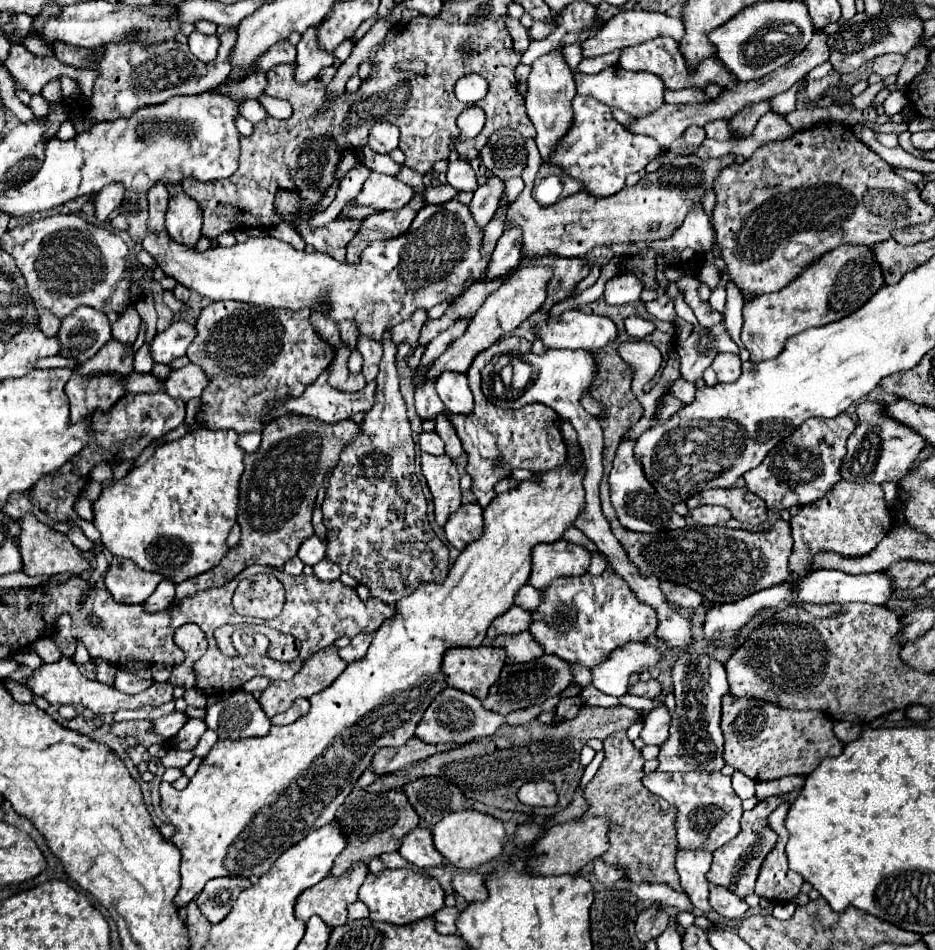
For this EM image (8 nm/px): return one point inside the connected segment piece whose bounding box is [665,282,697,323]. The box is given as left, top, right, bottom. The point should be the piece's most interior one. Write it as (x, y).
(681, 308)

